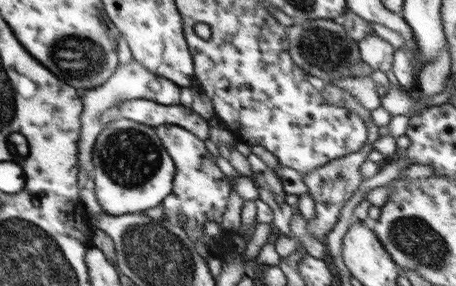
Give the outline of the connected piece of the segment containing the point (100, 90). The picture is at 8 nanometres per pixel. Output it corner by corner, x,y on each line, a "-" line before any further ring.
133,59
130,63
119,64
118,68
113,72
113,75
105,81
105,83
81,92
82,100
84,101
84,108
81,112
81,138
77,145
78,149
78,165
80,169
86,169
89,177
89,184
92,184
92,173
94,170
92,162
92,153
95,149
97,137
104,128
100,122
99,116
106,109
113,108
119,102
131,99
150,99
156,101
161,105
179,105
180,86
168,79
159,77
151,73
144,65
141,65
137,60

